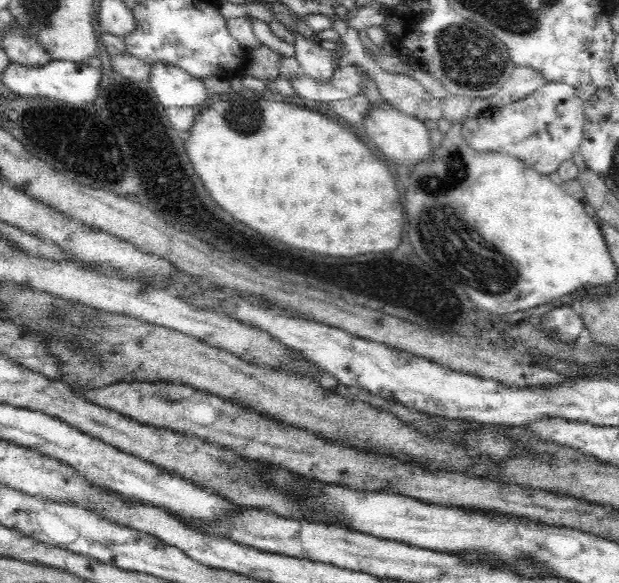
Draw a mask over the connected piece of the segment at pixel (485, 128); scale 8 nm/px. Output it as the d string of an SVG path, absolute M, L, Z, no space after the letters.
M546 84L530 96L504 106L490 106L478 118L462 122L462 136L476 152L508 154L542 176L558 172L560 164L578 160L580 144L584 140L584 100L576 96L570 84Z

